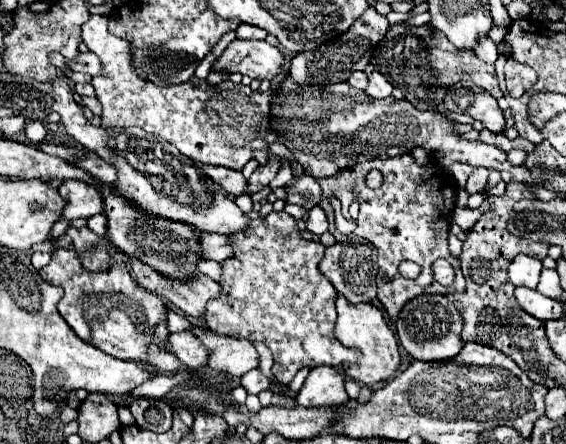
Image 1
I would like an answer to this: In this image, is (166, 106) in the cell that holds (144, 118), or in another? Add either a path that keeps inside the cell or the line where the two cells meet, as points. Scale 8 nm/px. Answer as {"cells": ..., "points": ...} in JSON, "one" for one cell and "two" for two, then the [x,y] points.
{"cells":"one","points":[[154,112]]}

